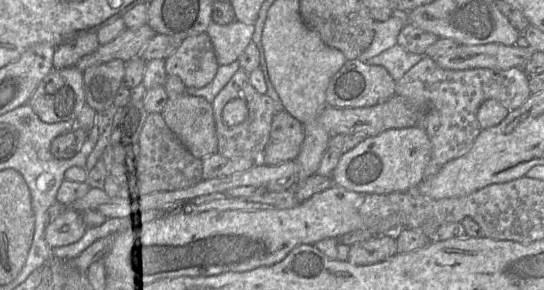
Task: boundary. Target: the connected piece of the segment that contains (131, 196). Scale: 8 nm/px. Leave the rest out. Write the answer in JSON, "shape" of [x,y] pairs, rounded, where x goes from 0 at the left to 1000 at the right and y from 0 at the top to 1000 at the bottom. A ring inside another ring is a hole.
{"shape":[[[276,390],[268,407],[265,434],[256,469],[254,497],[259,517],[259,545],[250,586],[235,603],[232,621],[217,641],[217,672],[224,693],[243,693],[278,679],[294,662],[325,659],[362,638],[373,624],[371,548],[357,541],[347,517],[333,493],[325,469],[307,434],[298,390]]]}

